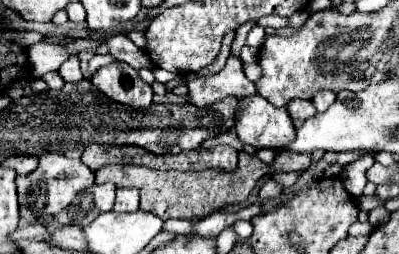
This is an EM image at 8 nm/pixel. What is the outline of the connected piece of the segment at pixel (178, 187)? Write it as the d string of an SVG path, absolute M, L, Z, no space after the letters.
M291 150L277 152L271 164L265 164L247 152L239 152L239 166L233 174L225 174L221 170L161 172L161 170L149 170L145 166L129 164L129 166L103 166L101 170L95 172L95 184L113 182L117 188L137 188L141 192L141 210L149 210L163 220L169 220L169 218L191 220L195 216L211 214L213 210L219 210L221 206L245 202L255 182L265 174L279 174L279 172L291 172L291 170L303 172L309 168L309 164L311 164L311 154L297 154Z

